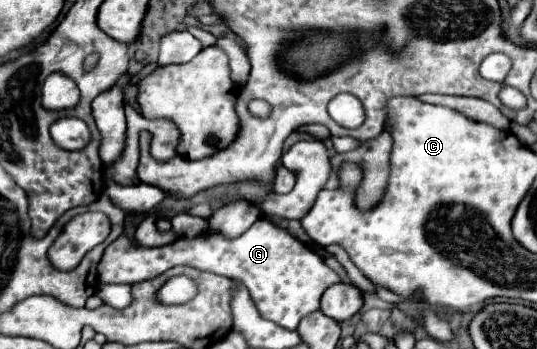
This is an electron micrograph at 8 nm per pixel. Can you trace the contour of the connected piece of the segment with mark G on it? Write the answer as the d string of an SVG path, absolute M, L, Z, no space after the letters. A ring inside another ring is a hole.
M267 217L257 219L243 235L235 239L229 239L223 233L207 231L193 239L175 239L163 247L143 247L121 235L107 245L97 271L101 283L133 285L137 281L153 279L175 265L189 265L228 278L243 279L253 302L260 305L261 315L285 329L297 329L303 317L319 309L323 291L335 283L341 283L341 277L329 265L325 265L315 251L297 241L285 229L273 225Z

